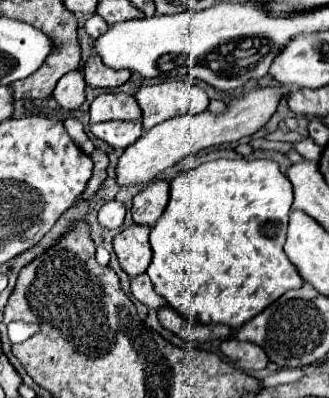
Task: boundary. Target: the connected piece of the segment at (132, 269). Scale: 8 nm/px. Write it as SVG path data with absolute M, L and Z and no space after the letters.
M132 224L114 238L114 252L118 256L122 270L130 278L146 272L150 264L152 248L148 242L148 234L150 234L150 226Z

